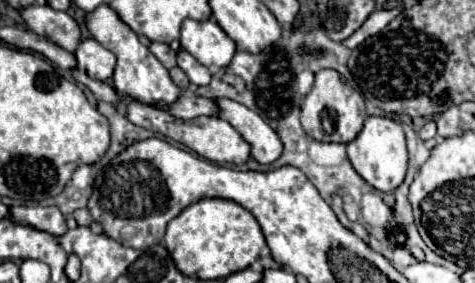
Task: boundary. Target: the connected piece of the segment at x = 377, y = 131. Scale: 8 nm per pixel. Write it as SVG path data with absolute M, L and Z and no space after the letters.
M367 116L363 130L347 144L347 156L353 168L377 190L395 190L407 172L407 144L401 124L389 116Z

